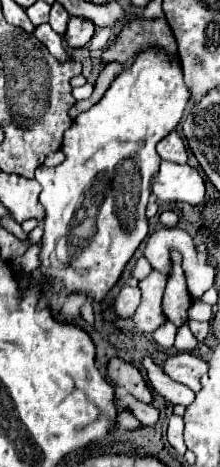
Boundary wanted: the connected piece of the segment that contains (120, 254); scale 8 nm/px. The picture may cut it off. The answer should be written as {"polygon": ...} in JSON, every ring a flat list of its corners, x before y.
{"polygon":[[143,51,137,55,133,67,117,75,103,99,81,113,67,129,61,147,65,161,57,167,39,167,35,171,35,179,41,185,39,201,45,209,45,233,39,251,39,271,49,281,49,287,41,291,45,299,53,299,59,291,67,295,85,293,95,303,107,299,107,293,117,285,127,263,149,233,145,209,151,195,151,177,159,173,161,163,155,145,177,127,187,101,189,89,183,83,181,67,169,63,169,55,165,53]]}

